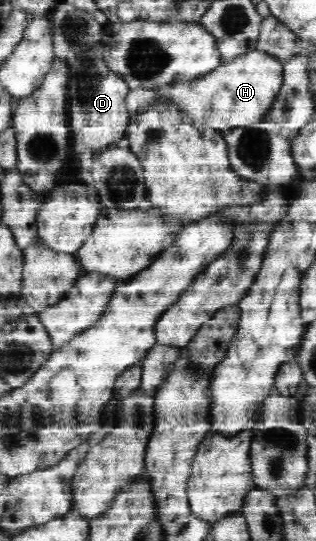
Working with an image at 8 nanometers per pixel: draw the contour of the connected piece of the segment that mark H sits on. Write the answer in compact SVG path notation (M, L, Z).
M258 49L243 53L222 63L200 77L165 83L154 88L157 101L172 104L192 126L215 128L224 132L235 127L247 127L263 120L284 81L284 65L274 56Z

